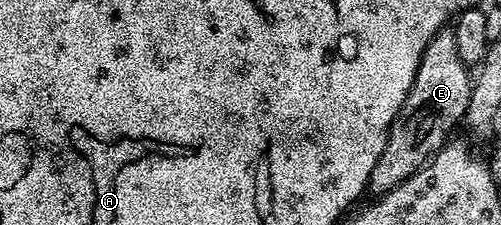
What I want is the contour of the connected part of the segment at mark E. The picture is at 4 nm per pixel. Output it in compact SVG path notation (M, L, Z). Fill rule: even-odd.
M452 31L437 32L427 50L423 50L405 105L389 128L387 146L383 146L383 154L379 154L375 170L371 170L368 191L373 192L374 197L382 196L428 164L429 159L454 135L453 127L464 121L472 93L471 72L459 58L459 46L455 46Z

